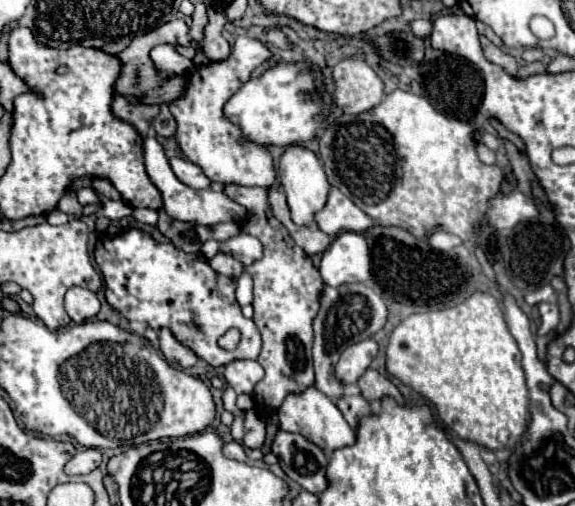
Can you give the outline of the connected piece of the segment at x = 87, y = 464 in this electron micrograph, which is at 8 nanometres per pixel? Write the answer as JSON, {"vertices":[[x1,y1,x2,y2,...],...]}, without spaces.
{"vertices":[[79,449,79,453,75,453,67,461,65,471,67,475,81,475,81,473,91,473,99,465,101,465,101,453,97,449]]}

